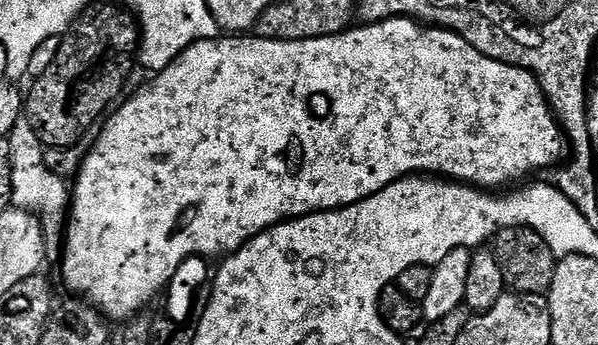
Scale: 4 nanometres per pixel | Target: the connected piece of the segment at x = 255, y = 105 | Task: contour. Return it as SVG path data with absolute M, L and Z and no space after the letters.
M393 17L360 26L364 27L356 25L340 35L306 41L262 39L255 33L203 39L189 45L169 67L155 72L141 91L134 92L132 96L129 94L115 108L116 116L99 128L100 136L89 149L71 188L62 264L64 283L76 294L73 296L83 297L109 320L128 321L143 312L140 310L175 277L176 270L191 255L227 257L277 223L313 215L315 211L337 211L340 207L349 207L410 175L427 173L481 189L504 189L517 181L527 180L532 177L527 175L535 171L555 168L560 163L564 147L566 149L566 136L548 106L540 80L532 72L486 57L478 53L465 36L435 25L421 25L411 17Z

